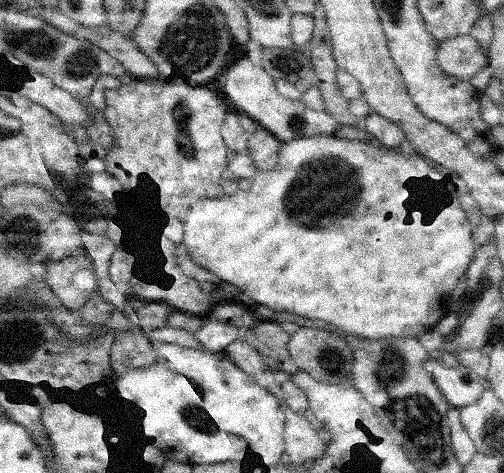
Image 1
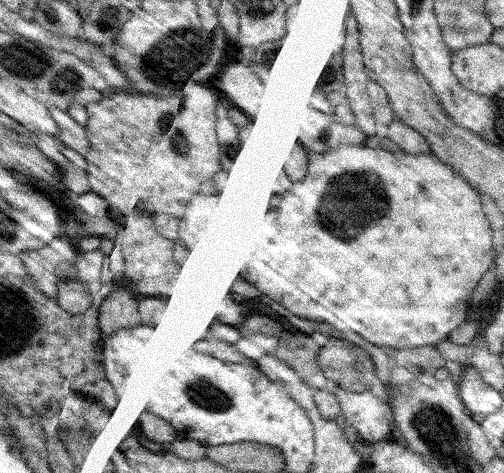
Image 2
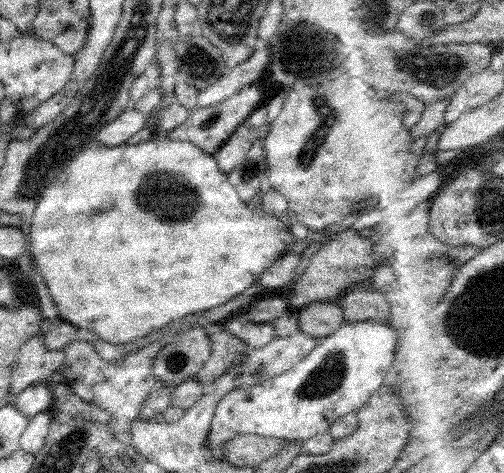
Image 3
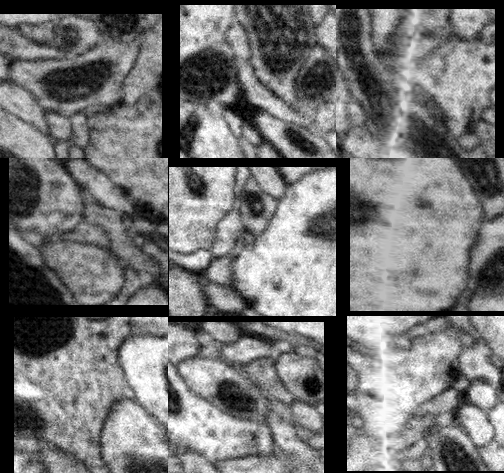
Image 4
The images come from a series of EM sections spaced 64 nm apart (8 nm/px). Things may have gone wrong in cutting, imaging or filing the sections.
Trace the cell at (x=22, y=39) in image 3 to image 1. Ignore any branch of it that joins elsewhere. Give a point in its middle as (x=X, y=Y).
(x=461, y=57)

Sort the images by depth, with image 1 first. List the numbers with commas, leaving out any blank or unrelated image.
1, 2, 3, 4

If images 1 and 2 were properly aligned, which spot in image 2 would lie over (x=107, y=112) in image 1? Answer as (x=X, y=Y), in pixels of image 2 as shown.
(x=92, y=129)

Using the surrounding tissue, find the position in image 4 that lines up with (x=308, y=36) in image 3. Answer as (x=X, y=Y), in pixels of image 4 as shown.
(x=205, y=59)

